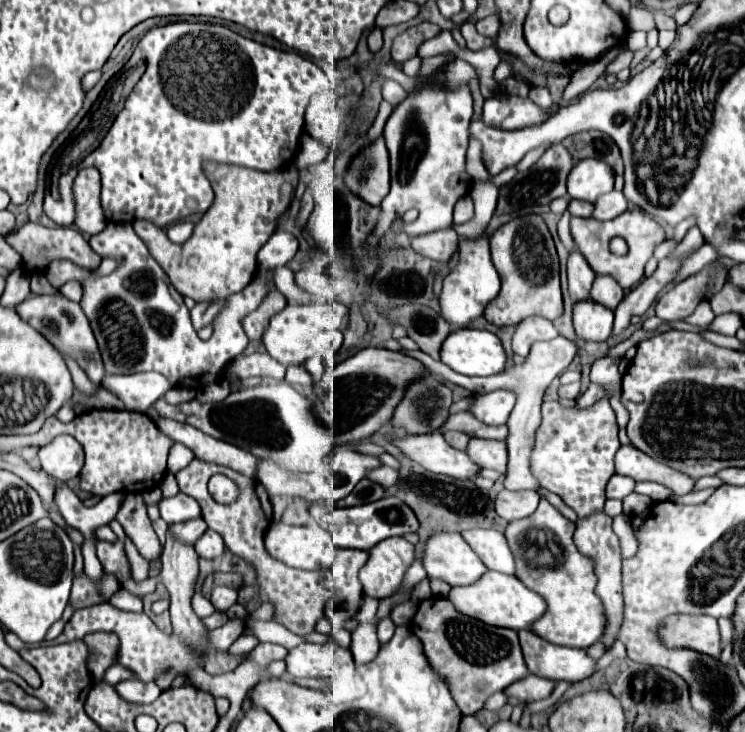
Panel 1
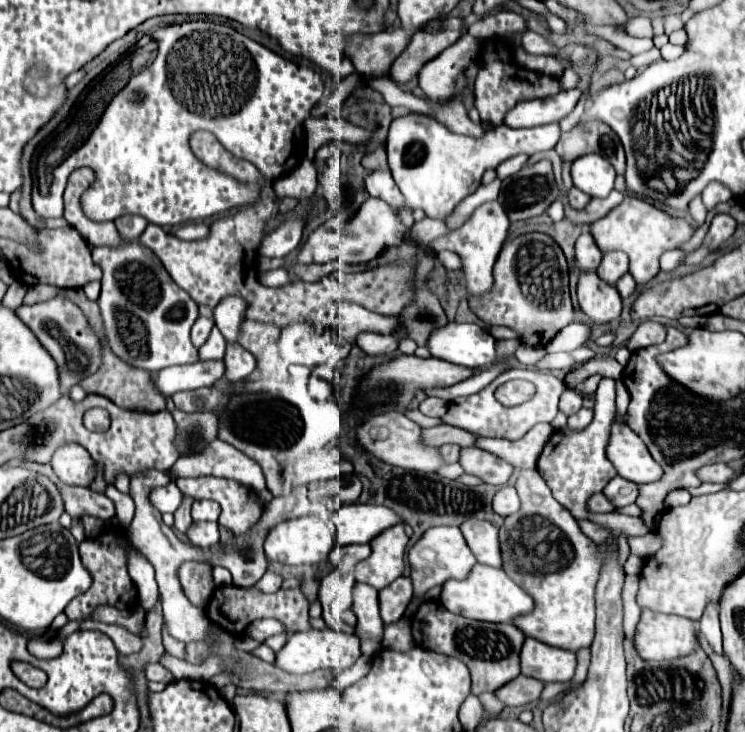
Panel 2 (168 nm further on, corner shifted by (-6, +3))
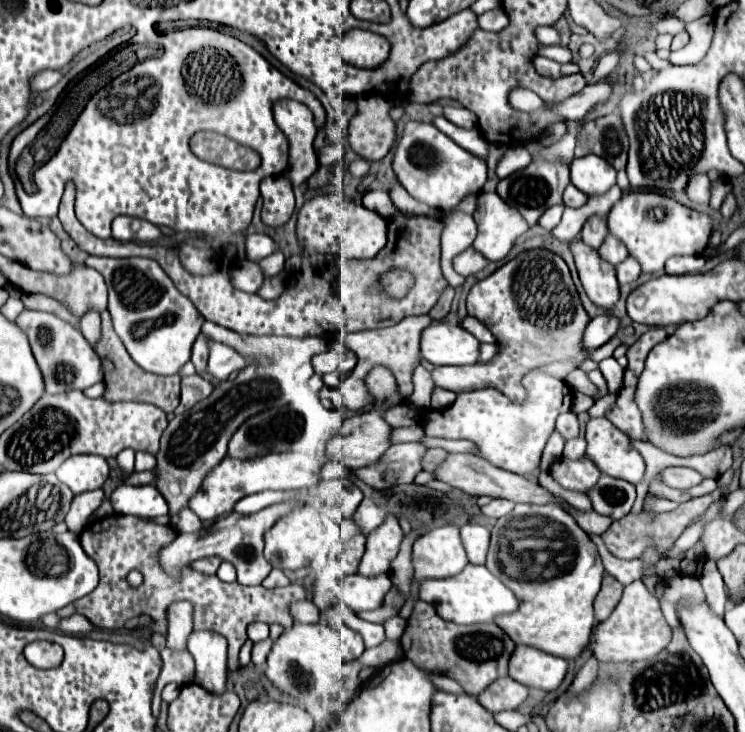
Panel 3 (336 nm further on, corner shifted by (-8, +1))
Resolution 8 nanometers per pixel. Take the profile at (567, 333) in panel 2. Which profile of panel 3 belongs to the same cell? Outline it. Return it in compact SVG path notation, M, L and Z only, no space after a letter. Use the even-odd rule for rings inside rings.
M614 315L594 317L584 331L584 347L586 349L598 349L606 341L610 341L618 329L620 329L620 319Z

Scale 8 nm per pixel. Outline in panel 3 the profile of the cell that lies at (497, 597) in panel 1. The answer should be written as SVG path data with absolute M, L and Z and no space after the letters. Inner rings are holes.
M466 565L464 571L458 573L456 577L424 581L424 585L420 585L420 599L434 605L434 609L446 621L460 625L492 623L494 617L518 609L518 599L514 597L514 593L498 577L494 577L484 565Z

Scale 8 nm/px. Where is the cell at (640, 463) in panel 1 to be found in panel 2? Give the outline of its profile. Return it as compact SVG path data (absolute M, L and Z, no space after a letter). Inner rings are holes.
M612 425L612 437L606 455L614 463L620 477L626 477L638 485L654 483L662 477L662 467L652 459L642 439L628 425Z

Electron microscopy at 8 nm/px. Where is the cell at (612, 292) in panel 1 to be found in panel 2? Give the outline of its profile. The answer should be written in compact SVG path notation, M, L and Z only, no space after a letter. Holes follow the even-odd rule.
M612 251L606 253L600 267L598 267L598 277L610 285L616 285L616 281L628 273L628 257L622 251Z

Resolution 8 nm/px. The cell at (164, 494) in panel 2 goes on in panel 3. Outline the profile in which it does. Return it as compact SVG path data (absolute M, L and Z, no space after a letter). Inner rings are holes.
M118 485L110 503L114 513L118 515L134 515L134 517L160 517L168 515L168 505L160 491L154 485Z

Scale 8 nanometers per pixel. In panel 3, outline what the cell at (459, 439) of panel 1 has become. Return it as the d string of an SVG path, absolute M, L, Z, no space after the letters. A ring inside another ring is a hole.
M428 449L428 453L424 453L422 469L424 469L424 471L432 471L432 469L436 469L436 467L442 463L442 459L444 459L446 455L448 455L448 453L446 453L444 449Z

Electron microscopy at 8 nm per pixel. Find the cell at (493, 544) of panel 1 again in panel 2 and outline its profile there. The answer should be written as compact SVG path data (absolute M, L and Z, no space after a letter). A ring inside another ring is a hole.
M466 519L466 523L462 523L460 529L464 533L468 547L476 555L478 563L490 565L490 567L502 567L498 529L492 523Z

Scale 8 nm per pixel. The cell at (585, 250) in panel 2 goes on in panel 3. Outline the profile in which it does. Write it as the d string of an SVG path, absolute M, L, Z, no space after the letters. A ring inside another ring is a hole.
M590 217L586 223L584 223L584 229L580 233L582 241L588 243L590 247L598 249L604 241L604 237L608 235L608 225L606 225L606 217Z

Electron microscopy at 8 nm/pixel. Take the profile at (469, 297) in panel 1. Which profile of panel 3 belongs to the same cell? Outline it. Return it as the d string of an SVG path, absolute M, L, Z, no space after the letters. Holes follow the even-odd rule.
M480 193L474 221L478 225L474 249L490 261L504 259L516 237L530 229L524 217L506 205L498 193Z

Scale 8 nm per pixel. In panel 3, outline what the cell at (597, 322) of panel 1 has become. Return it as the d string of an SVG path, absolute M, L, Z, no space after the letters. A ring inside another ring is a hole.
M580 237L572 239L570 251L574 255L574 263L586 295L598 307L610 309L620 299L614 265L608 265L608 261L604 261L596 249L592 249L590 245L584 245Z

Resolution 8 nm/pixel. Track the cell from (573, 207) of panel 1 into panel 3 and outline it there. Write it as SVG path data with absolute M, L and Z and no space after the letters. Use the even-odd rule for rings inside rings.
M574 185L566 187L566 191L564 191L564 205L568 205L568 207L582 207L586 201L588 201L586 193L576 189Z

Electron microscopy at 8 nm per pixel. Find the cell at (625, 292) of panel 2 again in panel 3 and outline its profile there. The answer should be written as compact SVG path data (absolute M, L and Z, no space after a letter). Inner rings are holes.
M626 257L624 263L616 265L616 273L618 273L620 285L632 283L632 281L636 281L638 275L640 275L640 263L638 263L634 257Z

